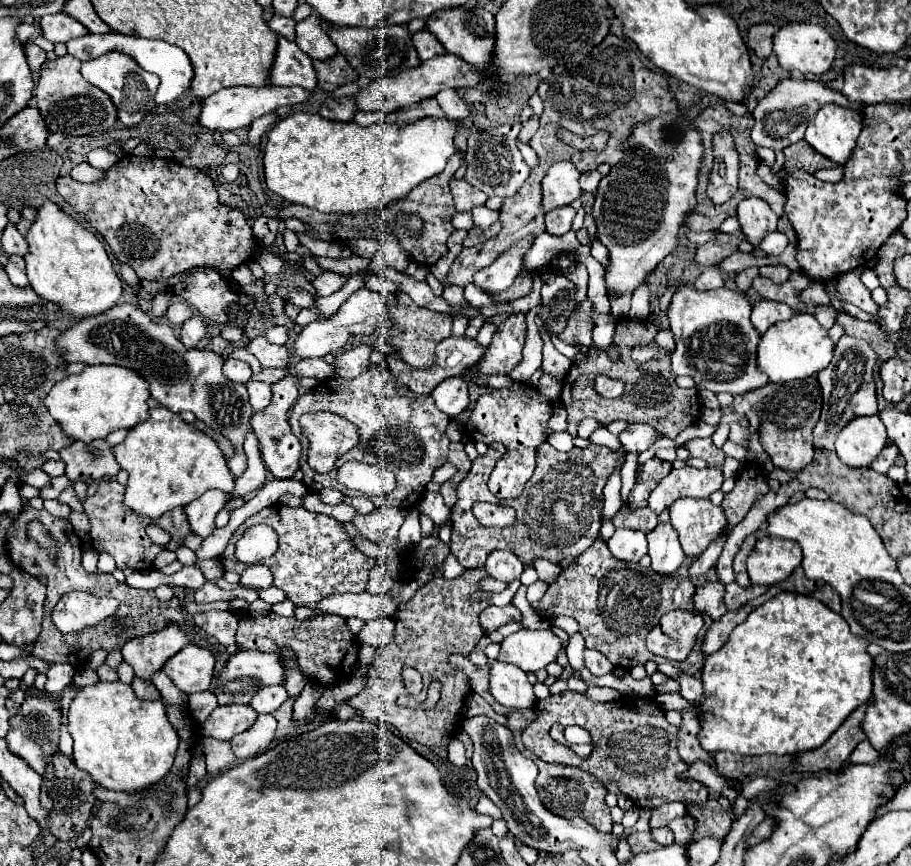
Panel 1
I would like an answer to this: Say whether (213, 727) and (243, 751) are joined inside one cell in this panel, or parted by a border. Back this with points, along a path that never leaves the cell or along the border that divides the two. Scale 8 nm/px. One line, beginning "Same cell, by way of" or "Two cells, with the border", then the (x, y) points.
Two cells, with the border (230, 741), (233, 737), (236, 737), (238, 734), (247, 732), (247, 729), (252, 728), (253, 723), (255, 723), (255, 721), (257, 720), (258, 714)

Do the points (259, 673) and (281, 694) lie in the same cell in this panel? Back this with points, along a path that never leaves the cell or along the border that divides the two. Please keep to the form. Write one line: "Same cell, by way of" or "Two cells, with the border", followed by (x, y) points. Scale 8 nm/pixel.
Two cells, with the border (250, 704), (252, 698), (254, 697), (254, 694), (259, 689), (263, 689), (263, 687), (283, 684)

